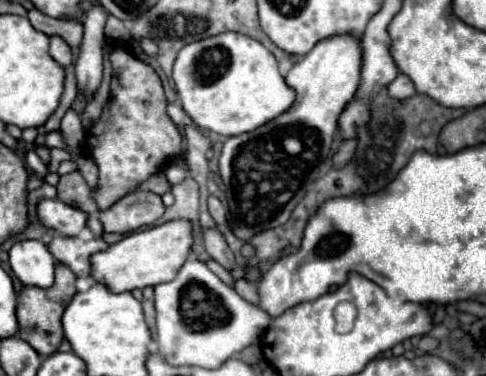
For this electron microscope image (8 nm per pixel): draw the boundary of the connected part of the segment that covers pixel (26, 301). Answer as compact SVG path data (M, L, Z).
M58 264L56 266L56 280L54 280L54 286L50 288L36 288L36 286L24 286L20 296L18 296L18 306L22 310L28 310L28 312L18 312L18 322L20 322L20 338L26 340L38 354L42 356L48 356L48 354L54 354L60 346L60 342L64 340L64 334L62 334L62 322L60 322L60 316L64 312L64 308L68 306L68 302L72 300L72 296L76 294L76 288L74 288L74 272L66 266L66 264Z

